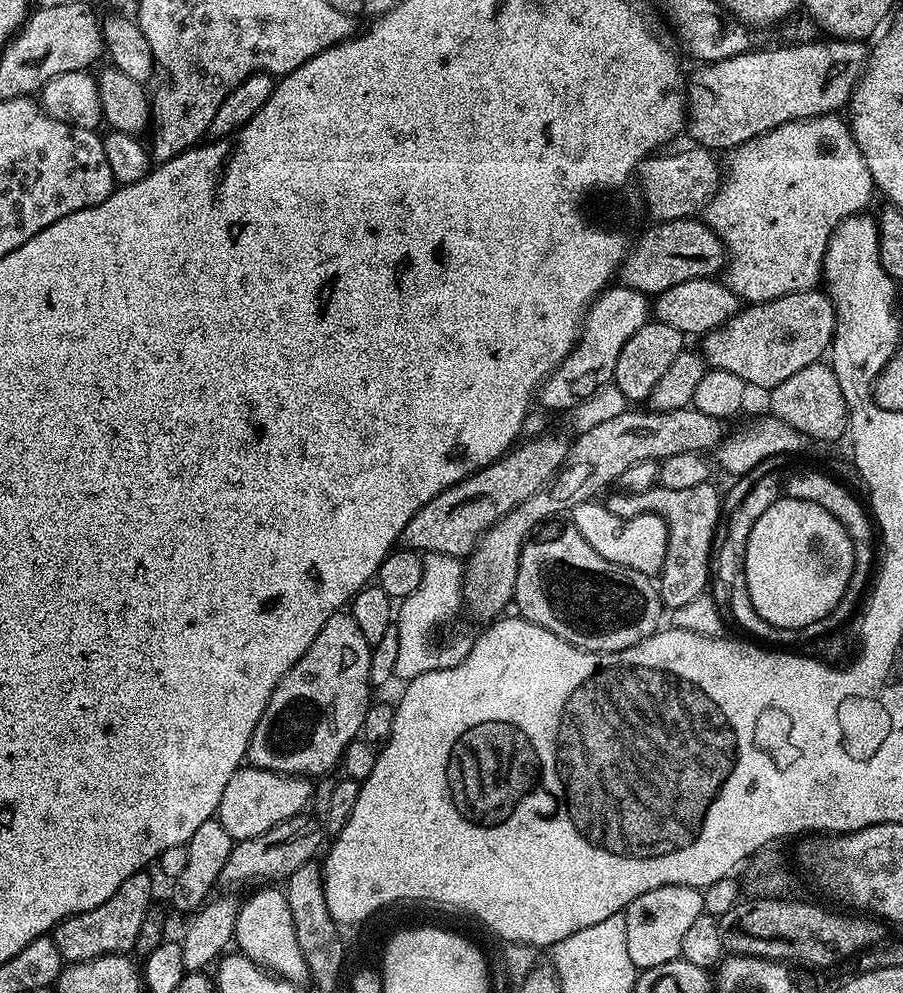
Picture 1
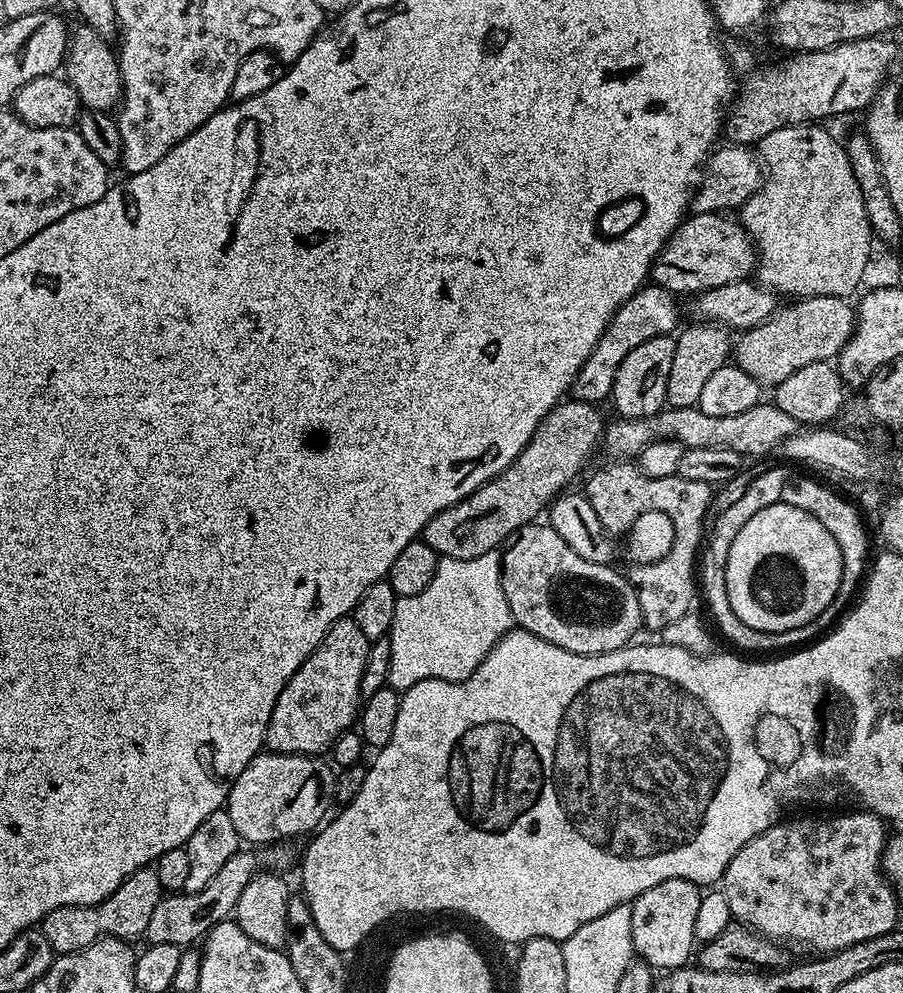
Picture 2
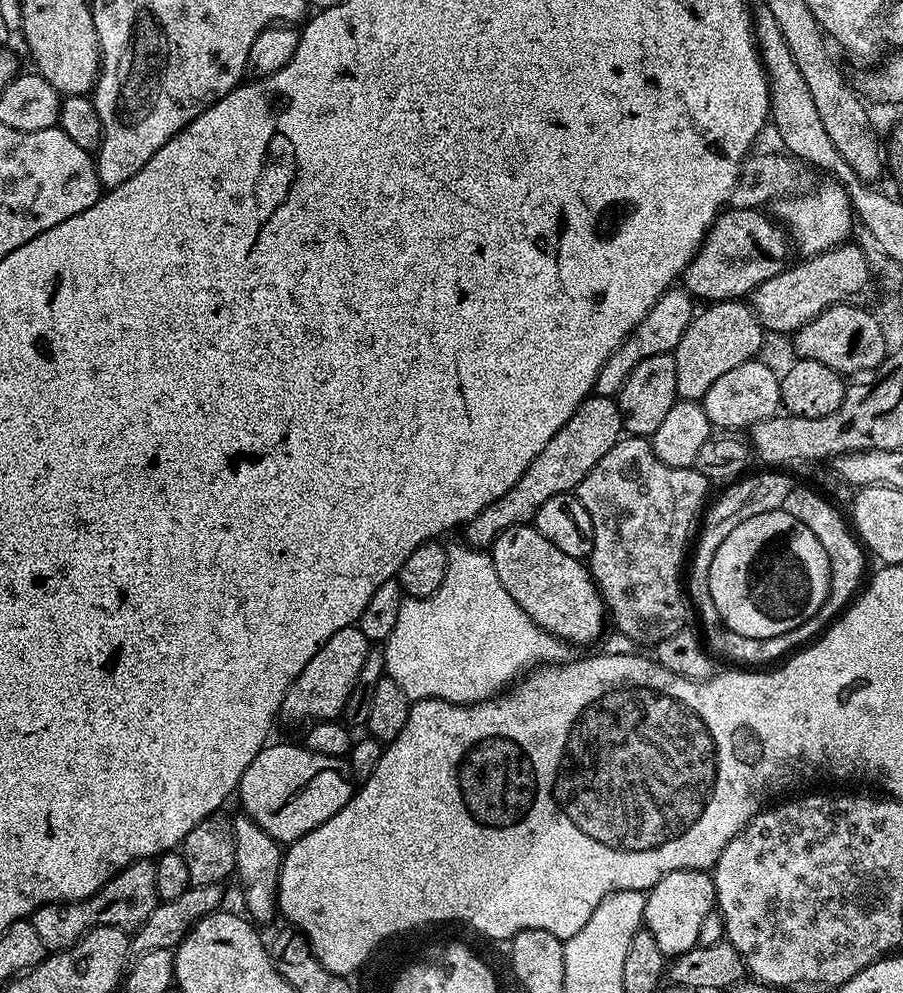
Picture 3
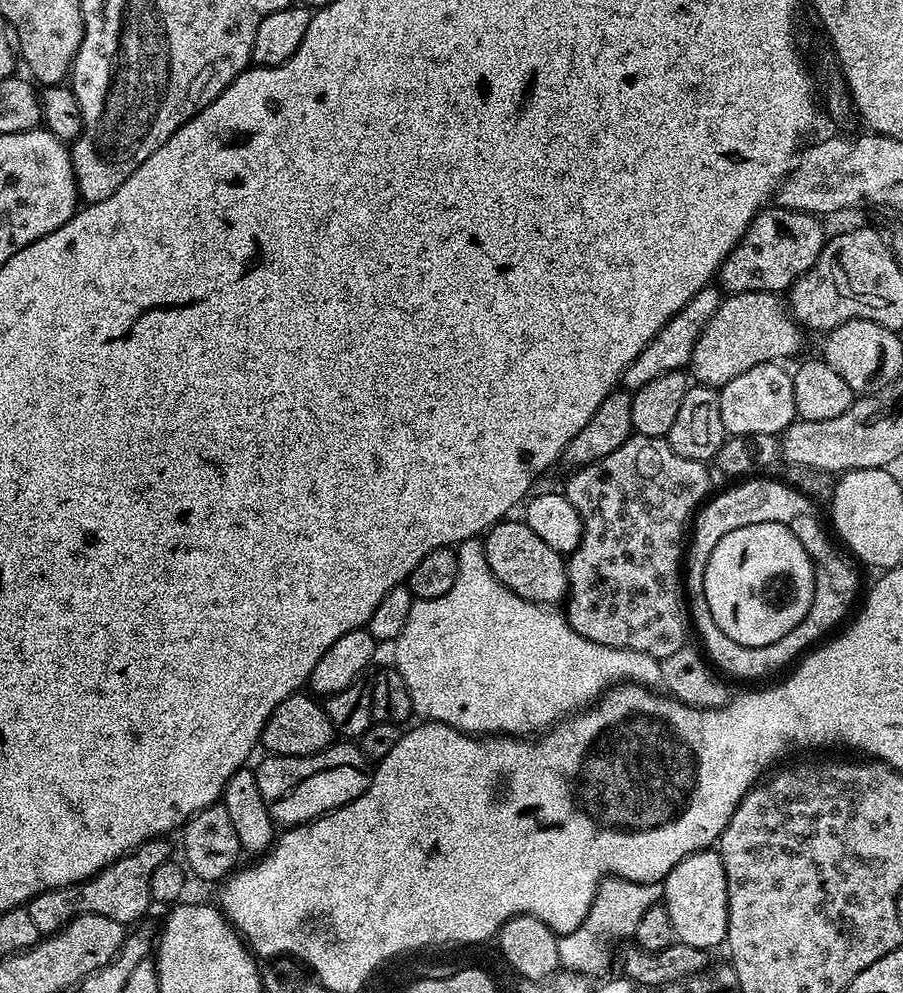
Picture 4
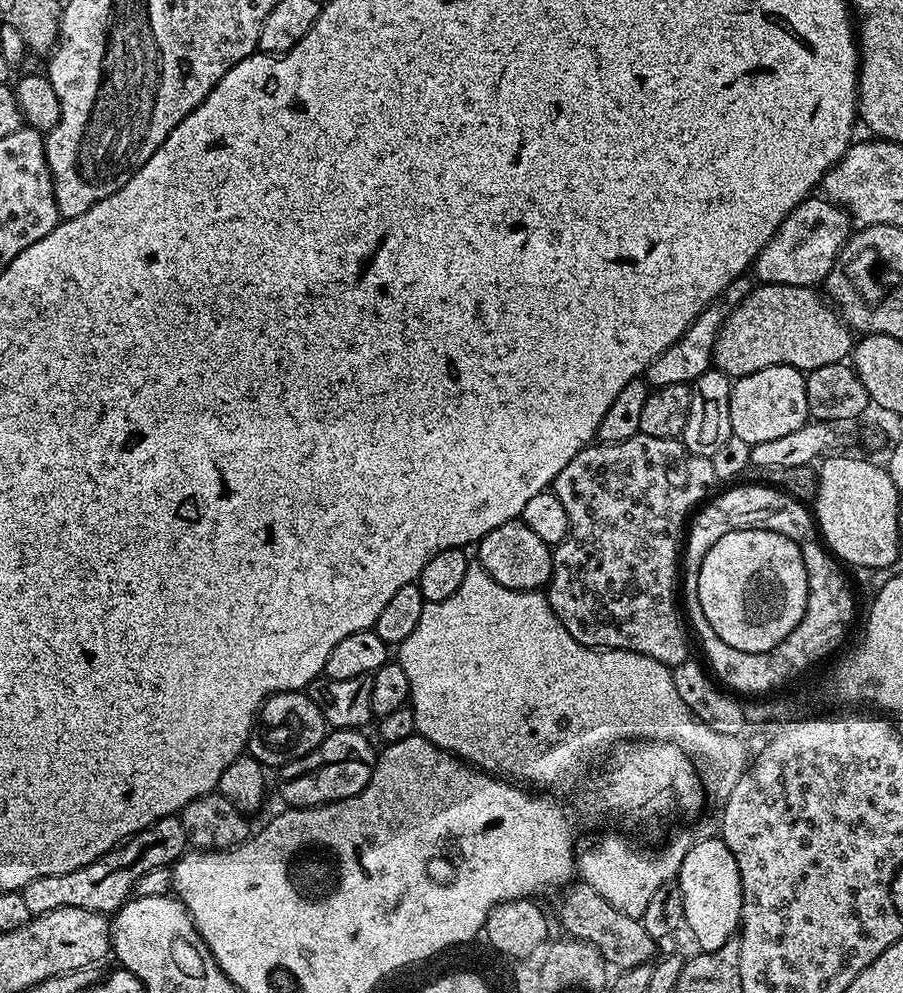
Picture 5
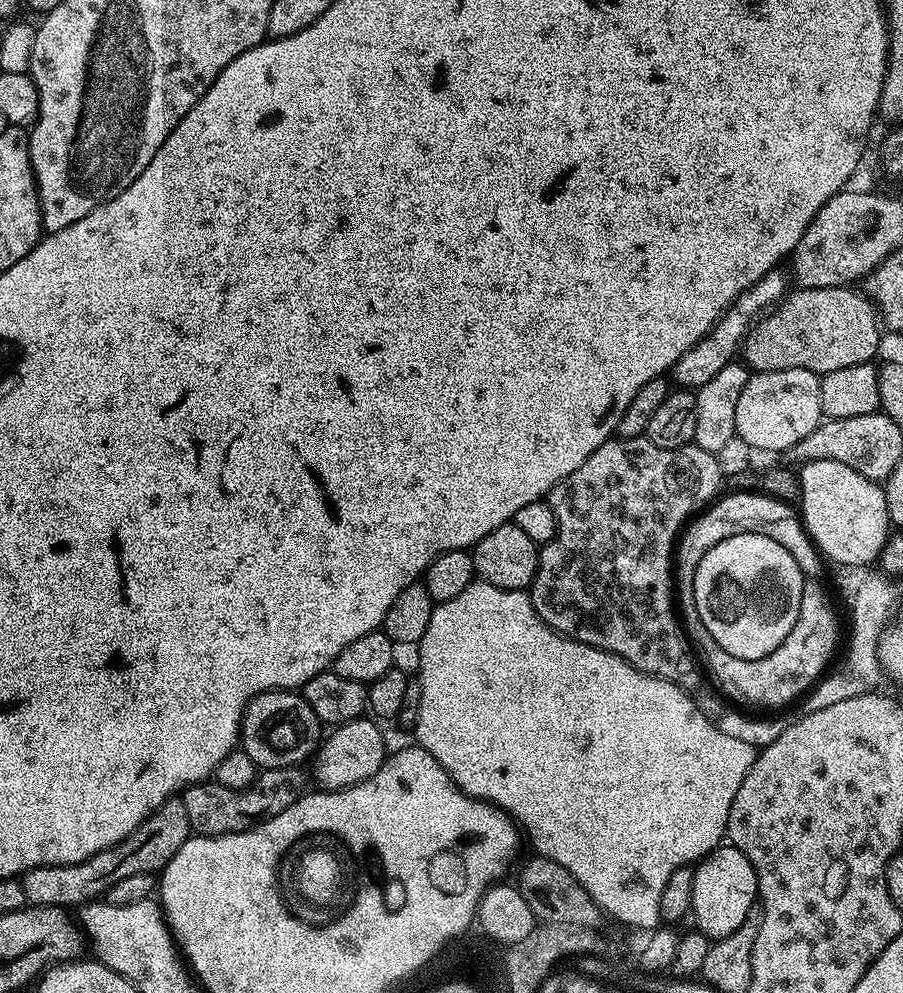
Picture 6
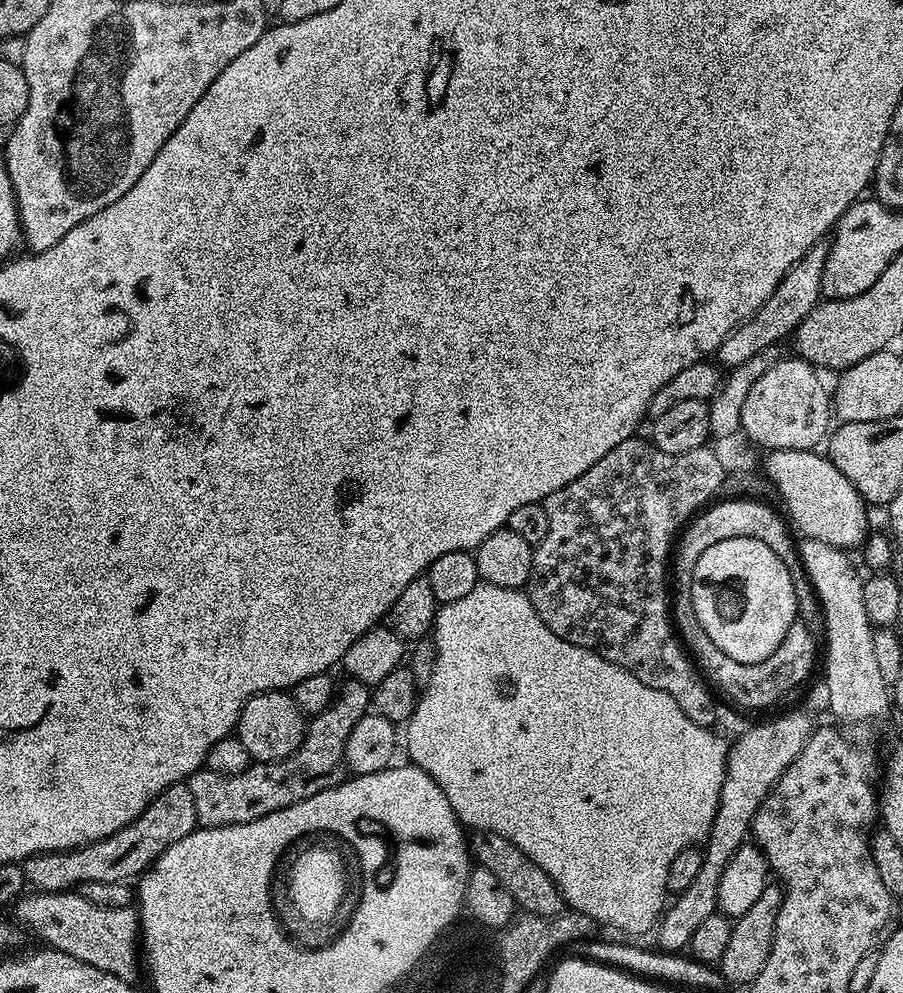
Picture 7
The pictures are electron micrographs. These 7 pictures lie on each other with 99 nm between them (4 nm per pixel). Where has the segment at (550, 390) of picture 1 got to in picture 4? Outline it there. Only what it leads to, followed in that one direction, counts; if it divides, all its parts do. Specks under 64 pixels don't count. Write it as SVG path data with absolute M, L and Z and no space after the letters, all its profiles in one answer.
M709 286L698 290L698 294L694 294L694 298L690 298L690 302L686 302L683 310L674 314L674 318L670 318L668 325L662 330L658 330L656 337L645 346L642 354L638 354L636 361L625 368L622 377L623 387L634 393L642 386L646 386L646 382L654 382L654 378L658 378L662 374L687 369L692 363L694 346L698 342L702 330L706 330L706 322L710 322L710 318L714 318L721 299L722 292L719 287Z

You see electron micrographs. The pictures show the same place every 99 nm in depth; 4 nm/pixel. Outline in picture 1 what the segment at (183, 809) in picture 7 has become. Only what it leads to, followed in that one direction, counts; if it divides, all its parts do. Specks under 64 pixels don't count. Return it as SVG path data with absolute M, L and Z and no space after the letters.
M147 871L135 872L102 906L94 906L94 910L86 910L82 914L67 916L54 929L54 939L60 956L68 964L81 964L99 956L119 956L133 951L135 942L146 914L154 907L152 900L152 880Z

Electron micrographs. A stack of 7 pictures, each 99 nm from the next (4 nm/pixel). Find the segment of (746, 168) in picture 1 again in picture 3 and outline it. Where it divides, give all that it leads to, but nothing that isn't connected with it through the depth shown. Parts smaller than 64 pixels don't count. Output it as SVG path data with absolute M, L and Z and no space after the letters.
M835 182L827 183L817 183L802 196L785 196L774 204L775 219L786 229L795 251L797 248L801 252L799 255L804 258L816 256L845 243L851 237L848 235L852 232L852 224L854 228L852 203L846 190Z

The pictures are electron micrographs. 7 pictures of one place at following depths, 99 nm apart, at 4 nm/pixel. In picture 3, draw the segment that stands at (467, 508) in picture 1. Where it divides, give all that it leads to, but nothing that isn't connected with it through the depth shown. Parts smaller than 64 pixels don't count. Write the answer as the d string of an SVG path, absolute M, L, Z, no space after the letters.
M589 395L576 408L570 422L566 422L566 426L562 426L558 434L550 438L550 442L546 442L542 454L538 454L534 462L530 462L522 478L514 482L511 490L463 525L463 543L469 548L488 550L508 528L535 521L542 502L546 502L546 498L554 498L554 494L575 490L582 478L586 478L586 474L590 474L590 470L594 470L594 466L602 462L602 457L610 454L613 446L621 440L623 432L624 423L619 403L610 396Z

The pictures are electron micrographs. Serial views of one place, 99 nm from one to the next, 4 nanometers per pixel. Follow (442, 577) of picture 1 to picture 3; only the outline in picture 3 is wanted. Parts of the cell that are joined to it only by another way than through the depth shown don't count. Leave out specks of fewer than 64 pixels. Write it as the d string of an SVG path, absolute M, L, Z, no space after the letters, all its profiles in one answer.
M463 542L449 543L447 550L448 565L446 566L446 578L442 578L442 586L438 586L438 590L434 590L434 594L429 596L405 598L398 610L398 622L394 622L394 630L390 630L387 640L382 644L385 673L391 680L398 682L398 686L402 686L402 694L406 694L408 701L445 700L451 704L480 704L484 700L491 700L493 696L501 695L509 685L519 681L529 670L535 669L537 666L558 664L569 659L569 645L565 641L559 640L554 634L539 628L526 614L526 610L522 610L522 606L518 606L518 602L514 602L514 598L510 598L510 594L506 594L506 586L502 586L502 582L498 578L498 570L494 570L494 562L487 551L469 548Z

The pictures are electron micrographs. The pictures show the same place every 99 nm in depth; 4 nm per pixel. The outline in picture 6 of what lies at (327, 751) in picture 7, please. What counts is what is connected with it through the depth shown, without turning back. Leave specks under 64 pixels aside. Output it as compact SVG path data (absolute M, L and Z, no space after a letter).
M303 767L266 768L248 788L231 788L215 782L201 782L185 788L182 799L186 814L190 814L193 833L201 836L221 836L245 832L274 814L282 814L286 806L294 806L294 802L298 802L298 798L305 795L309 787L307 784L310 784L310 780Z

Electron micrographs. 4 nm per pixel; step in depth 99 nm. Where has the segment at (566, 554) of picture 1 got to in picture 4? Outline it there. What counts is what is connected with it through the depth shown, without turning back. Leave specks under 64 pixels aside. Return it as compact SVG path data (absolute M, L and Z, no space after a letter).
M505 518L499 524L492 525L483 537L484 553L490 570L514 594L533 600L535 604L559 605L559 600L561 603L568 595L565 557L550 550L550 546L546 546L546 542L542 542L542 538L538 538L530 526L519 519L512 519Z

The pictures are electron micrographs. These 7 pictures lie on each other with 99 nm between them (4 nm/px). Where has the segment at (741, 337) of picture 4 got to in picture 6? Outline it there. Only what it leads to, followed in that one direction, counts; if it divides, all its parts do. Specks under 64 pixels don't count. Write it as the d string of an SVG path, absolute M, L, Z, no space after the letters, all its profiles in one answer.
M852 286L796 288L789 291L775 308L752 325L742 345L742 360L752 372L801 368L823 374L834 370L846 370L846 366L867 364L873 359L872 355L880 348L880 332L882 333L880 313L863 291Z

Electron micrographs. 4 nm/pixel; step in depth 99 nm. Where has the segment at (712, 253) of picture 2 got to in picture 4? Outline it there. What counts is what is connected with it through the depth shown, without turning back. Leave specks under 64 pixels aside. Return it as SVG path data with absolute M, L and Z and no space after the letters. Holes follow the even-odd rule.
M765 206L756 213L746 234L730 250L718 273L718 284L725 293L775 292L791 288L799 276L804 276L818 254L822 254L826 233L821 217L779 206ZM720 280L720 281L719 281Z

